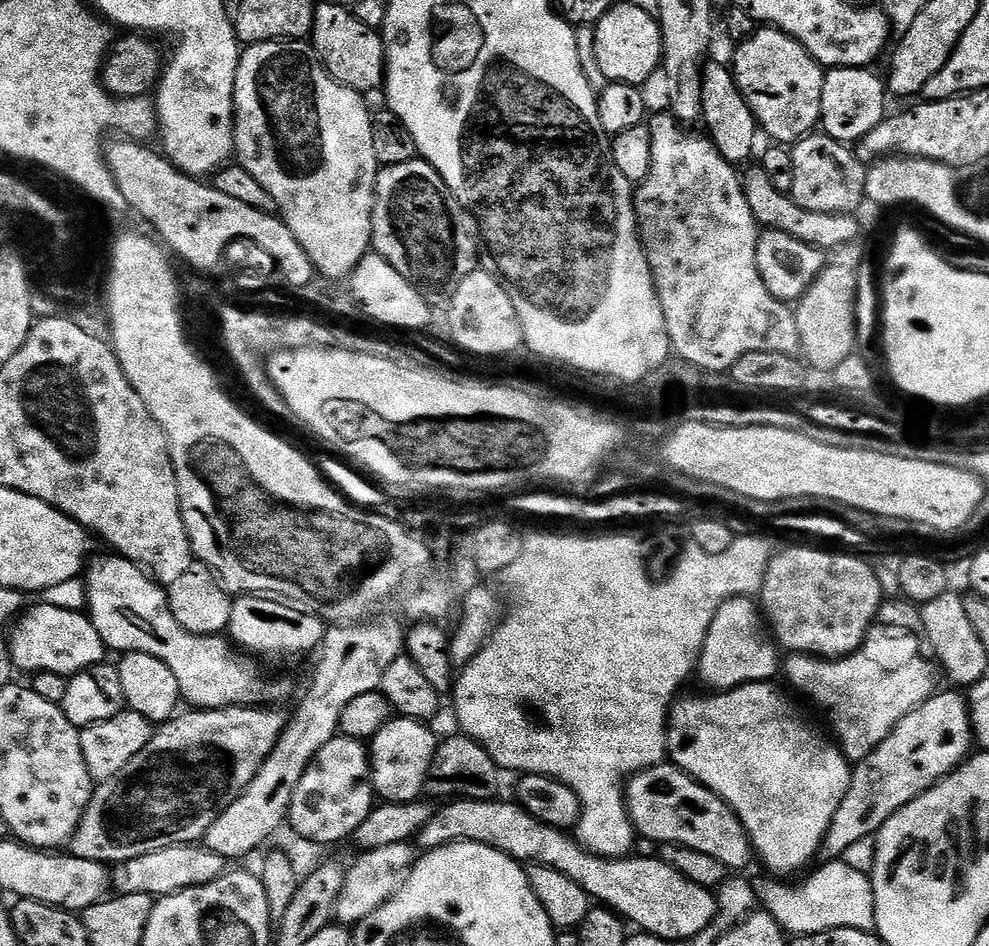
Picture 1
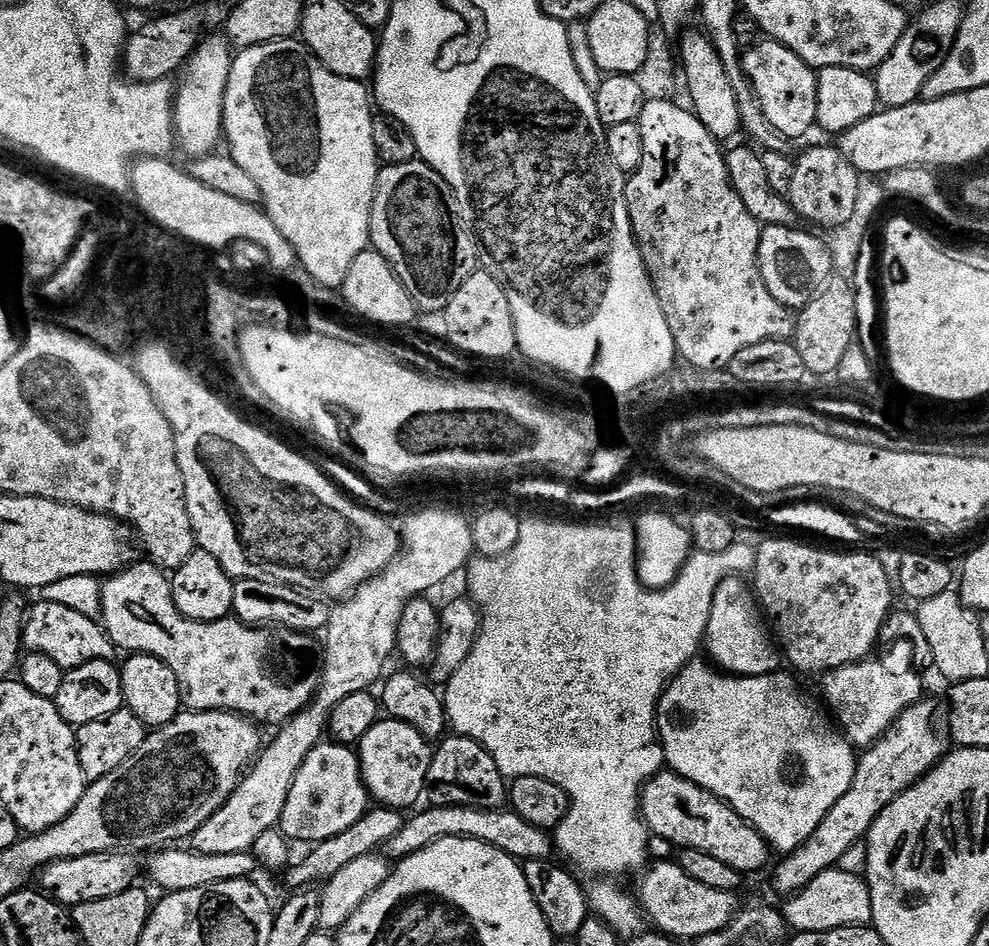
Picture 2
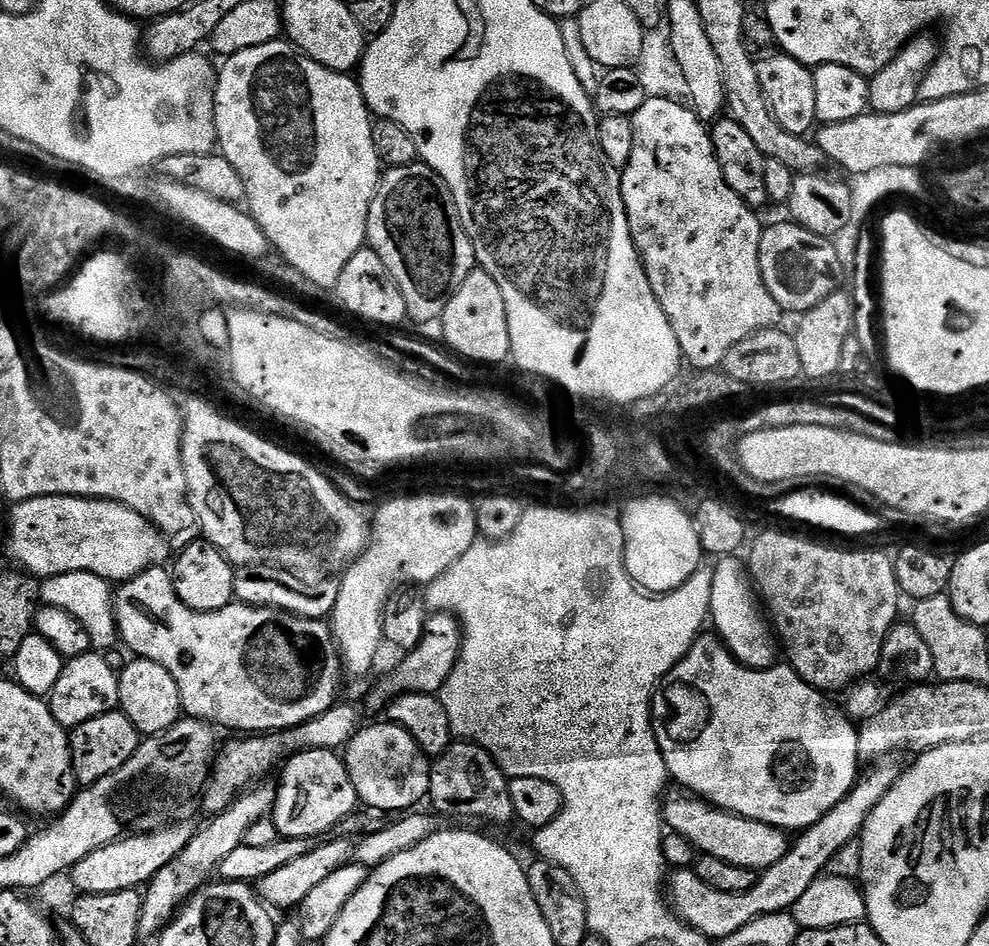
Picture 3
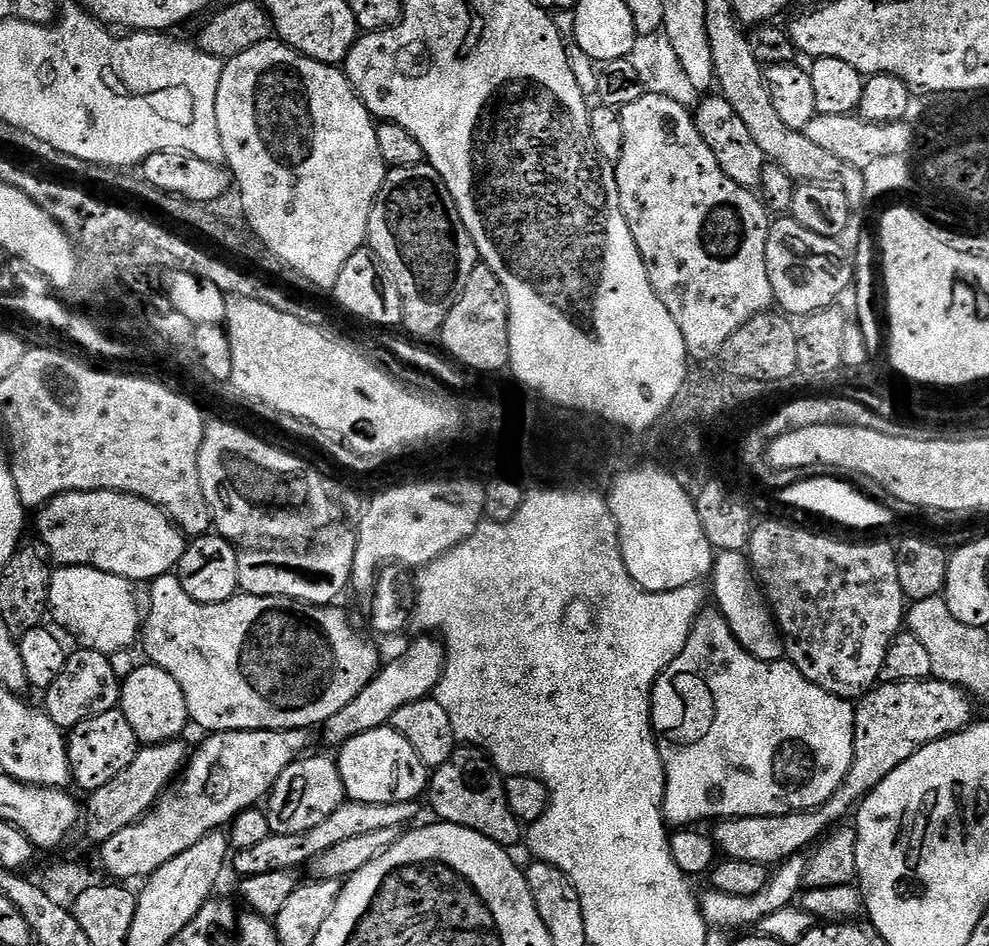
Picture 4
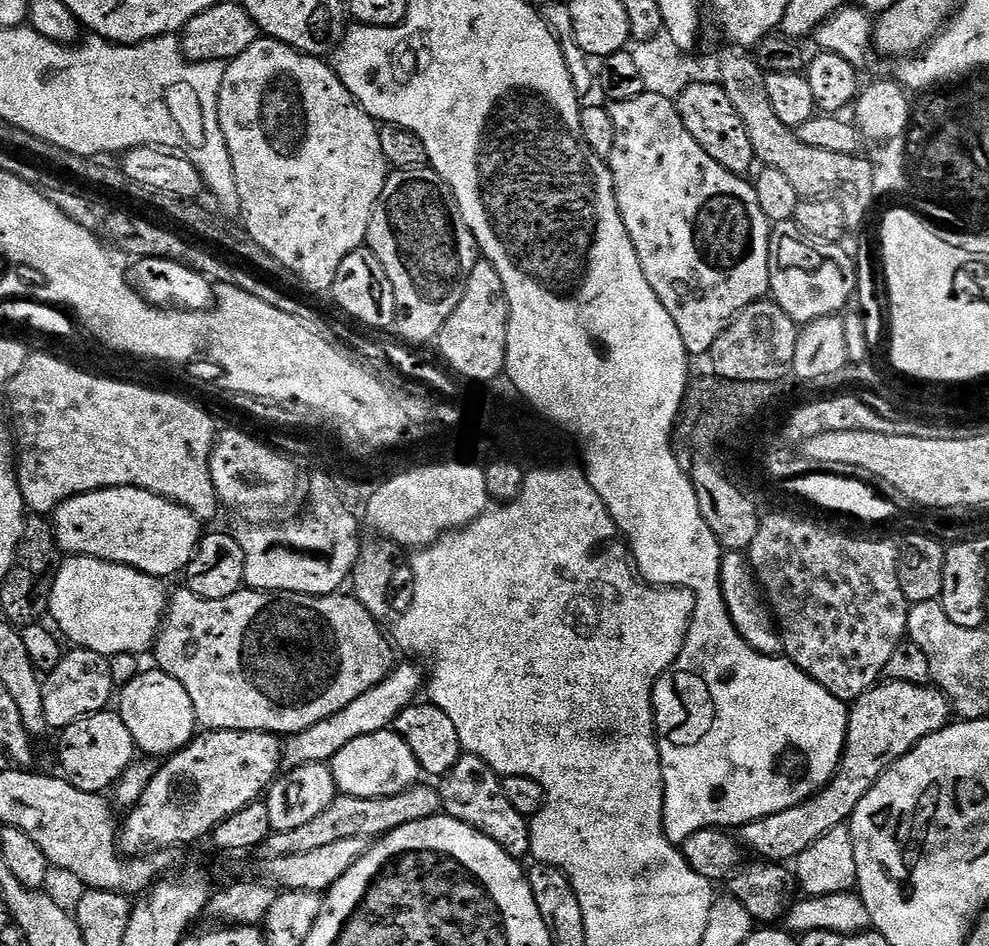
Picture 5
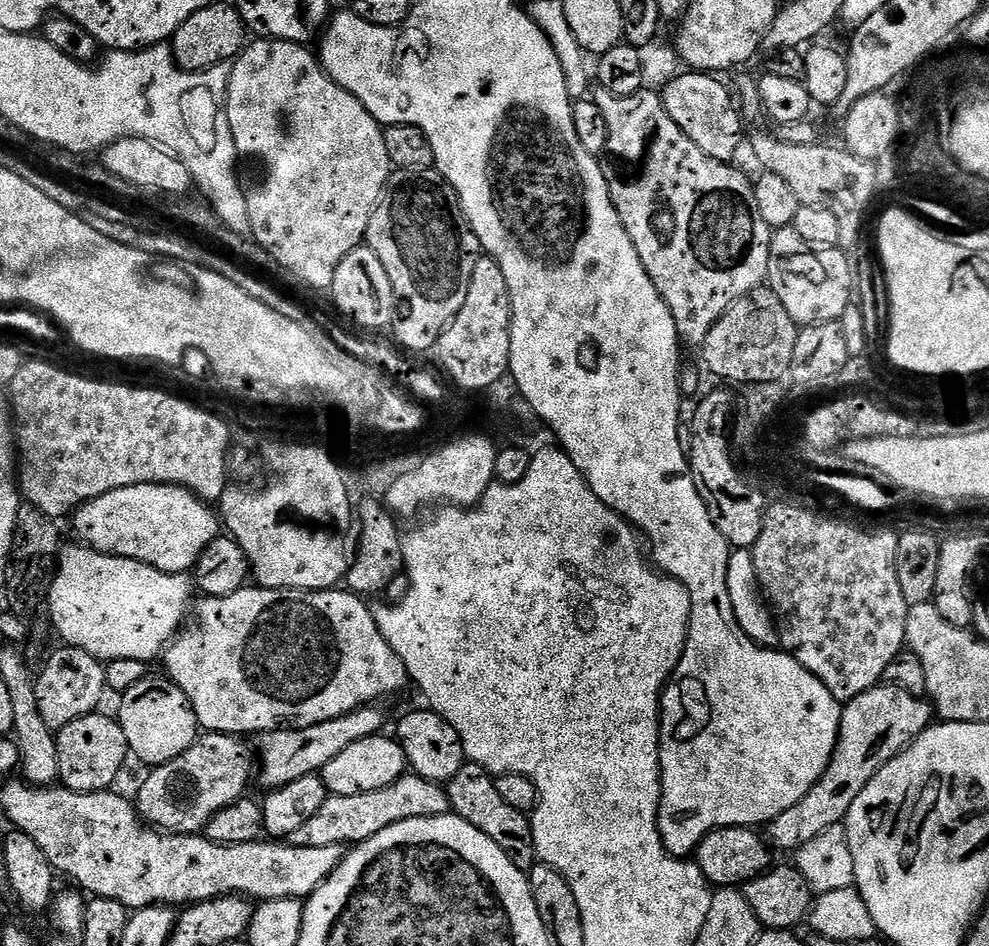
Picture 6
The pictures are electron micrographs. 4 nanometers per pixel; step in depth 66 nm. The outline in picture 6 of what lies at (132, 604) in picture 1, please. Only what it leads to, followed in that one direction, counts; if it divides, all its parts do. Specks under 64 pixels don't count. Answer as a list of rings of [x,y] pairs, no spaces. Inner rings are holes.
[[[245,586],[239,588],[234,594],[226,594],[225,596],[204,596],[200,598],[200,601],[195,601],[194,615],[181,627],[180,631],[176,633],[175,640],[168,645],[166,651],[163,653],[162,661],[164,660],[163,671],[166,673],[168,679],[173,680],[182,691],[186,694],[186,698],[192,703],[192,709],[196,715],[196,723],[205,733],[209,732],[221,732],[227,736],[238,736],[241,738],[248,738],[251,732],[255,734],[263,734],[266,732],[273,732],[279,728],[309,728],[315,724],[321,724],[322,722],[330,722],[330,718],[342,718],[346,714],[350,714],[354,710],[359,708],[367,708],[380,702],[383,696],[392,696],[395,692],[400,692],[404,687],[409,687],[410,681],[408,679],[408,671],[406,666],[402,662],[402,658],[398,658],[398,654],[394,654],[394,650],[390,650],[390,642],[386,642],[386,638],[382,638],[382,630],[378,630],[378,622],[374,622],[372,617],[372,608],[369,607],[361,597],[357,596],[355,592],[351,590],[343,590],[340,592],[339,587],[323,588],[322,590],[306,590],[305,588],[261,588],[259,586]]]

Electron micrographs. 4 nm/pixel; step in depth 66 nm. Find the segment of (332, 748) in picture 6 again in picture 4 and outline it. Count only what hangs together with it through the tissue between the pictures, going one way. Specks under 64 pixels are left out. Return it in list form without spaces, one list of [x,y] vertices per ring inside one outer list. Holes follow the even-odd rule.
[[[420,634],[416,641],[401,656],[385,663],[372,681],[346,706],[346,710],[338,710],[334,718],[323,725],[324,740],[333,746],[344,744],[358,734],[366,734],[366,730],[378,730],[391,725],[394,713],[402,710],[402,706],[410,706],[410,702],[427,700],[435,693],[438,682],[444,677],[446,647],[443,639],[432,634]]]

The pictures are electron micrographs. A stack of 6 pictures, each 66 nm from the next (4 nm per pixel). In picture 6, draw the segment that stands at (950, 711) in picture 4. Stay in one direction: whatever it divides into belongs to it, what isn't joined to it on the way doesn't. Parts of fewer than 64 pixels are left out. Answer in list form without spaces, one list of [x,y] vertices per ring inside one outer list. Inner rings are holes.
[[[883,682],[875,688],[858,694],[858,698],[847,701],[840,710],[840,729],[830,758],[828,768],[810,786],[802,802],[794,802],[789,812],[778,814],[766,825],[766,840],[773,849],[795,854],[806,842],[813,841],[818,834],[825,833],[832,826],[843,824],[850,814],[850,806],[866,782],[886,766],[903,748],[914,743],[933,723],[934,709],[927,699],[898,690],[898,686]]]

